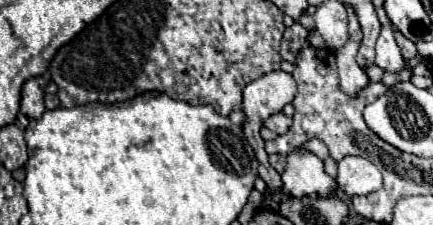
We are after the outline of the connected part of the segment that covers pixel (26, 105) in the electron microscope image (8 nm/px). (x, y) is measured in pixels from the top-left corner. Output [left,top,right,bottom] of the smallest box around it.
[21,76,49,118]

